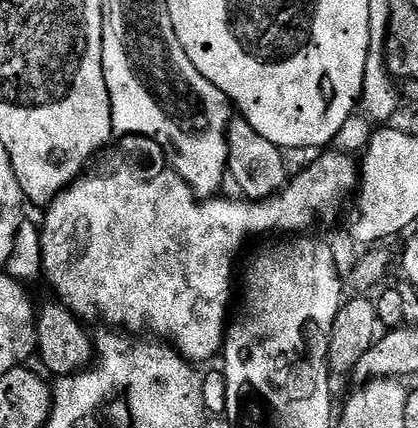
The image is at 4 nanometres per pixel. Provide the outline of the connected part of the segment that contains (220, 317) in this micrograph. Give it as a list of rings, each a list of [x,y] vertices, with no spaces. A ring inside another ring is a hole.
[[[334,149],[328,150],[320,159],[315,159],[299,176],[292,178],[283,190],[276,195],[271,195],[268,199],[258,201],[248,201],[242,199],[225,199],[222,197],[212,197],[200,200],[198,195],[191,192],[191,186],[175,171],[169,169],[167,154],[164,151],[156,150],[155,155],[139,155],[136,159],[131,159],[120,171],[115,171],[112,175],[99,175],[96,179],[80,177],[71,184],[70,187],[57,196],[46,208],[47,216],[41,219],[41,230],[43,232],[43,273],[42,278],[47,279],[47,283],[56,291],[58,302],[64,307],[68,307],[80,320],[99,318],[104,324],[115,329],[126,329],[131,333],[143,333],[139,331],[156,331],[156,336],[170,341],[175,350],[188,361],[195,359],[211,359],[220,354],[225,342],[229,318],[227,319],[227,306],[231,303],[231,278],[235,275],[235,258],[239,255],[239,250],[246,245],[247,239],[254,235],[267,235],[270,231],[291,231],[287,233],[307,233],[314,223],[331,223],[339,215],[339,210],[343,207],[343,199],[352,198],[356,190],[360,168],[356,160],[350,154],[344,154]]]

